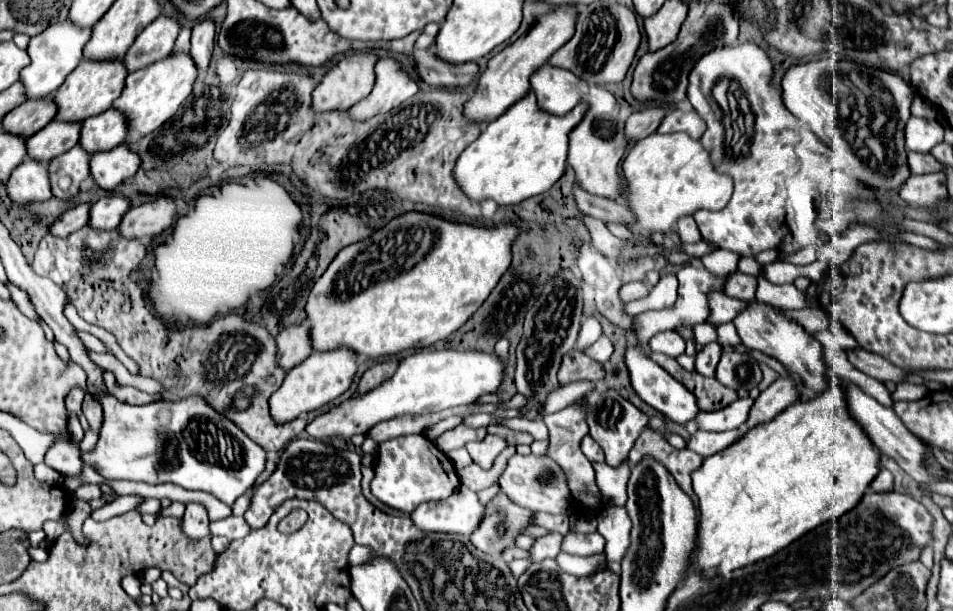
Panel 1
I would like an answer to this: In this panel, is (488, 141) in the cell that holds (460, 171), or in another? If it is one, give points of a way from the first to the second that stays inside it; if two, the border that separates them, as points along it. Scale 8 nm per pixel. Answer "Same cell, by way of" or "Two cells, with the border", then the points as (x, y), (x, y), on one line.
Same cell, by way of (476, 158)

